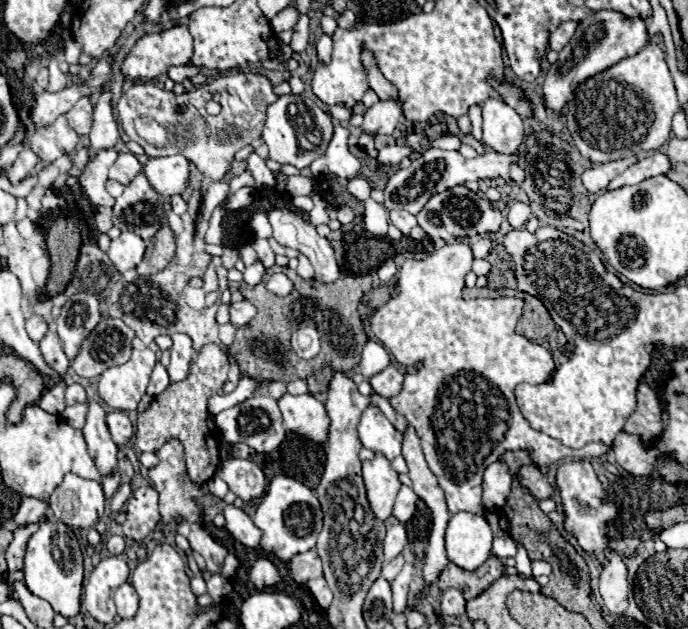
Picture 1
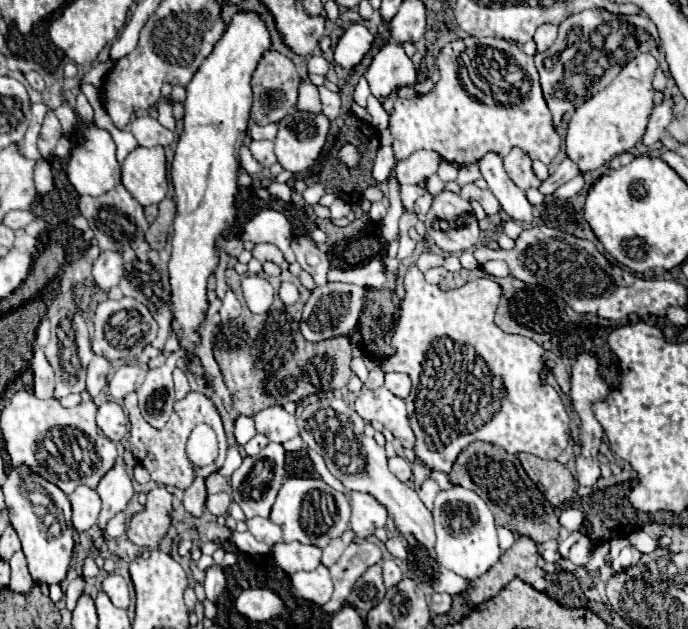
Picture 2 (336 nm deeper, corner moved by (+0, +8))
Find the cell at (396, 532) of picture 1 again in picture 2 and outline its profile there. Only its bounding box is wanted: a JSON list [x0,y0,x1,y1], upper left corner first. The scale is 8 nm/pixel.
[322,539,382,613]

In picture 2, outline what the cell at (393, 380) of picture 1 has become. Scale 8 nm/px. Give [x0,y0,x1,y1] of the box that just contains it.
[384,373,410,399]

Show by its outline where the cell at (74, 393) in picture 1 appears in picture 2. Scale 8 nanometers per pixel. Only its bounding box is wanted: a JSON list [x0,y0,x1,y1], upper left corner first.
[86,357,110,399]

